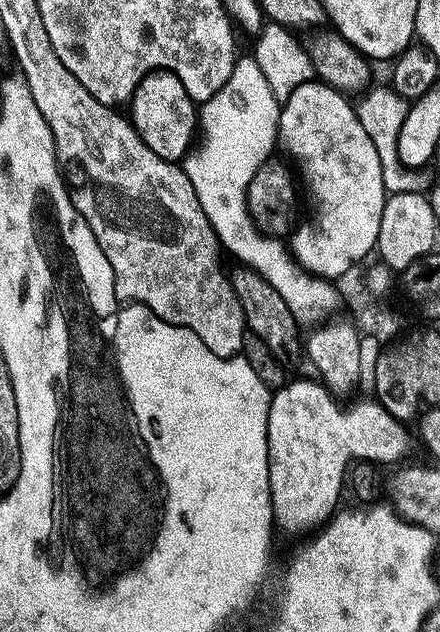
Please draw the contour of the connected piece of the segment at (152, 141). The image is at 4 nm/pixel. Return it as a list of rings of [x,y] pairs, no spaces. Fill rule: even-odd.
[[[150,73],[141,81],[131,102],[131,120],[137,134],[159,155],[159,159],[174,163],[184,162],[195,145],[199,133],[199,109],[190,99],[185,84],[173,73]]]

